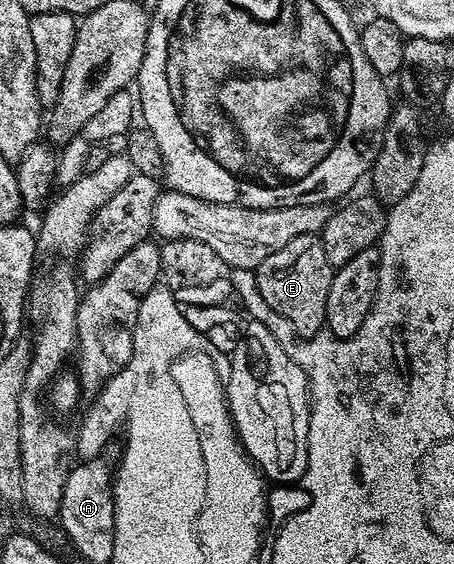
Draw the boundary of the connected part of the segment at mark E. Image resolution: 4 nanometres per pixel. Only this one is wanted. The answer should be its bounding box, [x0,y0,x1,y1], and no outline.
[256,234,335,338]

